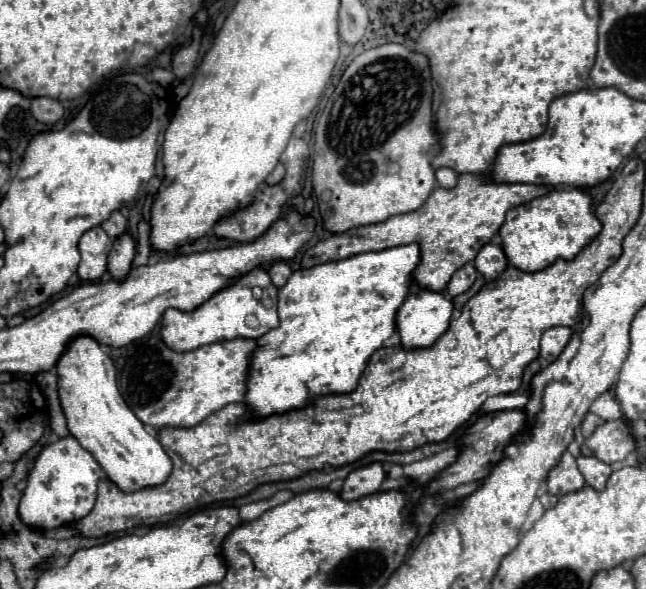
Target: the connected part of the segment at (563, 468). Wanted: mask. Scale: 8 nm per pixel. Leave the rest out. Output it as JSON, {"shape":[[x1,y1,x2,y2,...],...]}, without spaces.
{"shape":[[564,451,558,465,548,473,548,493,552,495,566,495,570,491,578,491,584,487,584,477,576,467,576,459]]}

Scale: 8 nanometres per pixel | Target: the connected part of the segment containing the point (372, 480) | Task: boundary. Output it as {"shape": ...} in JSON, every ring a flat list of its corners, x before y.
{"shape":[[370,463,366,467,354,469,346,477,346,483,340,491,340,497,344,497,346,501,354,501,354,499,360,499,364,495,376,493,380,489,380,485,384,483,384,479,386,479,386,471,380,463]]}

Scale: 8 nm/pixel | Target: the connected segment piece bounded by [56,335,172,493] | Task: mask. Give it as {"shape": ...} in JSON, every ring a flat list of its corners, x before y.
{"shape":[[78,335,70,339,56,363,56,373,60,377,58,395,68,431,96,457,110,481,114,481,122,491,130,493,160,485,168,479,172,471,170,457,122,399,116,385,114,363,94,337]]}

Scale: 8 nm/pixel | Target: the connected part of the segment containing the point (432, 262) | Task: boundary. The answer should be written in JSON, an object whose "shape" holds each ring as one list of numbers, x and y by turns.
{"shape":[[464,173,458,175,458,183,452,189,436,187,432,195,426,199,426,203,404,215,394,215,384,223,368,225,350,229,340,235,330,235,324,241,318,241,314,247,310,247,302,257,302,267,312,267,328,261,346,259,356,253,366,251,382,251,398,245,408,243,420,243,422,249,422,261,414,271,414,279,424,287,432,291,444,291,450,283,452,275,466,263,474,261,478,251,492,241,494,235,498,235,500,227,504,225,506,213,522,203,530,203,532,199,538,199,542,195,548,195,552,187,542,185,524,185,524,183,496,183,488,173,472,175]]}

